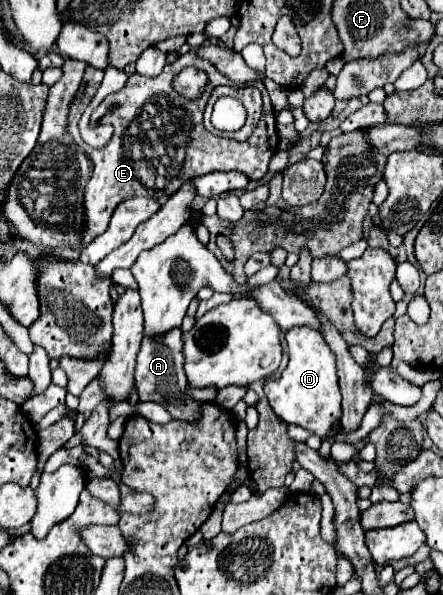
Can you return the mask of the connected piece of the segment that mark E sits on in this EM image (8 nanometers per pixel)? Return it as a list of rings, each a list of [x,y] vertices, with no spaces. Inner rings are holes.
[[[193,50],[187,52],[185,56],[177,58],[173,64],[167,64],[165,70],[155,76],[155,78],[145,78],[141,74],[133,74],[129,76],[127,80],[127,86],[117,92],[119,94],[119,108],[117,108],[117,124],[115,126],[115,132],[111,136],[111,152],[87,152],[89,158],[93,160],[93,176],[87,184],[87,190],[85,190],[85,234],[83,234],[83,244],[77,248],[77,250],[51,250],[47,248],[53,256],[59,256],[63,260],[77,260],[81,250],[97,236],[97,234],[103,234],[107,230],[107,224],[109,224],[109,218],[113,214],[113,210],[133,198],[133,196],[145,196],[145,198],[155,198],[155,200],[161,200],[165,196],[171,196],[175,194],[175,184],[181,184],[181,182],[187,182],[187,180],[193,180],[195,176],[201,176],[201,174],[209,174],[209,172],[231,172],[231,170],[237,170],[241,174],[245,174],[249,180],[263,180],[267,170],[269,170],[269,162],[277,150],[277,144],[279,144],[279,136],[277,136],[277,128],[275,128],[275,114],[273,114],[273,106],[271,106],[271,100],[267,96],[267,90],[261,82],[255,82],[255,86],[261,90],[263,94],[263,102],[265,102],[265,114],[261,116],[253,136],[247,140],[247,142],[237,142],[237,140],[229,140],[229,138],[217,138],[217,136],[211,136],[205,126],[203,126],[203,110],[207,104],[207,100],[210,96],[208,90],[205,90],[199,97],[199,102],[185,102],[185,98],[177,98],[177,94],[173,94],[169,82],[173,78],[173,74],[177,74],[177,70],[183,70],[185,66],[201,66],[207,64],[207,60],[193,60],[193,58],[199,58]]]

